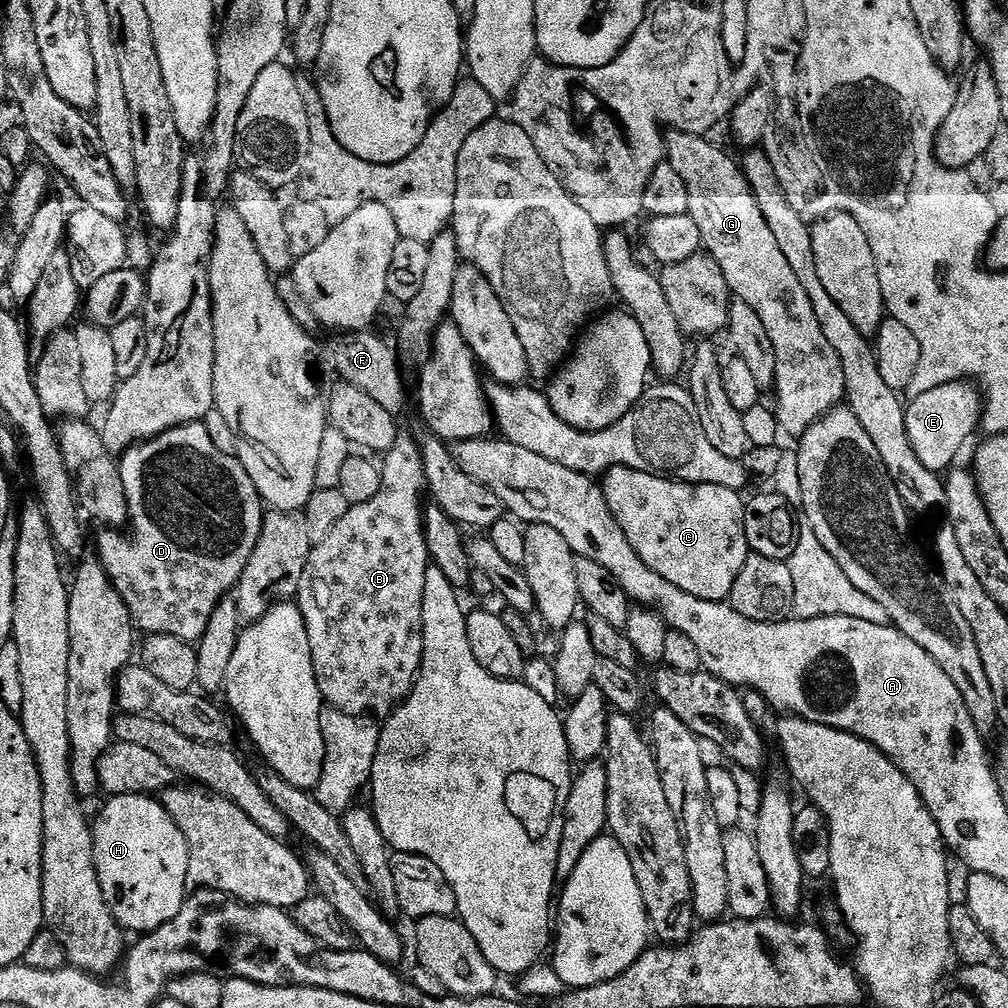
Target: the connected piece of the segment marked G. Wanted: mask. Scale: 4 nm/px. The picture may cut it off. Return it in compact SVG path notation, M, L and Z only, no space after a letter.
M673 131L669 136L672 137L668 140L666 163L672 167L674 174L683 184L683 191L687 196L686 212L696 223L703 251L712 257L712 261L724 275L727 291L739 303L745 304L754 312L760 323L763 339L770 349L772 376L776 379L777 405L775 404L774 413L777 425L783 431L785 428L788 432L796 432L795 434L803 433L813 420L837 407L842 396L842 384L838 379L837 369L822 343L820 328L811 311L802 307L802 300L798 295L792 271L788 263L784 261L784 256L780 253L780 248L777 247L768 224L762 218L760 208L751 196L751 189L738 175L737 167L735 170L728 161L727 154L719 152L710 141L703 140L705 137L700 134Z

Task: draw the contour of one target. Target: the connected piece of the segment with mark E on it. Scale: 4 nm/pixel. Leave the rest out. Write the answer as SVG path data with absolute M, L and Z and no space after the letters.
M952 380L926 390L926 394L911 397L904 408L904 430L908 435L908 445L918 462L926 470L937 474L947 473L957 463L956 452L963 450L964 443L972 436L974 424L977 425L979 420L980 396L977 387L965 380Z

